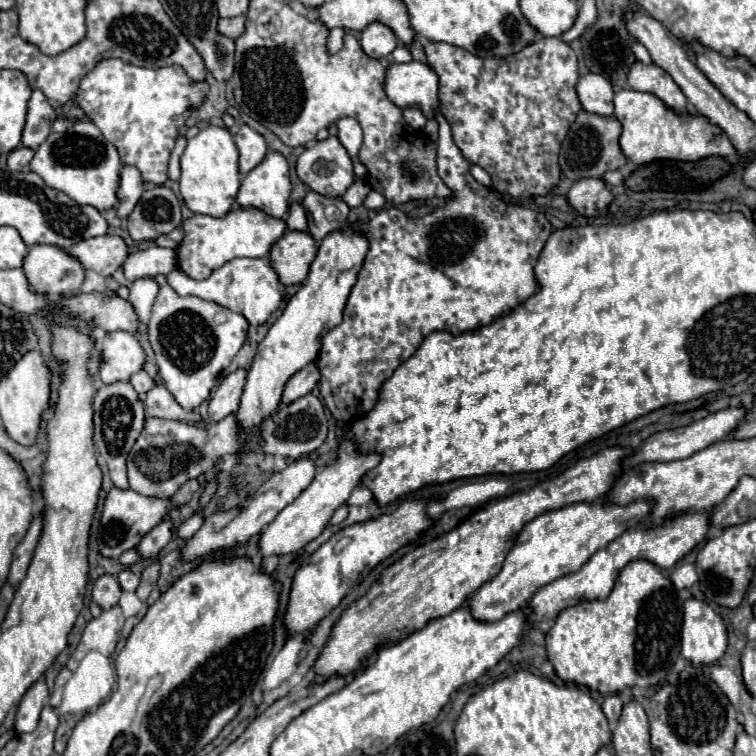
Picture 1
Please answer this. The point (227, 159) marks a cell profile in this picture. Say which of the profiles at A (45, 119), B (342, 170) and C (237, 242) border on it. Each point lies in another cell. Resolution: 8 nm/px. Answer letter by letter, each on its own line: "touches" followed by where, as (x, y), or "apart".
A: apart
B: apart
C: touches (214, 216)

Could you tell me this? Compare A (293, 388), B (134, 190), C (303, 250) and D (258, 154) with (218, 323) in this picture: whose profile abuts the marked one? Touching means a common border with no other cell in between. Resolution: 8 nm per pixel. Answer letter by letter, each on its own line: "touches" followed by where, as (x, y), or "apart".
A: apart
B: apart
C: apart
D: apart

